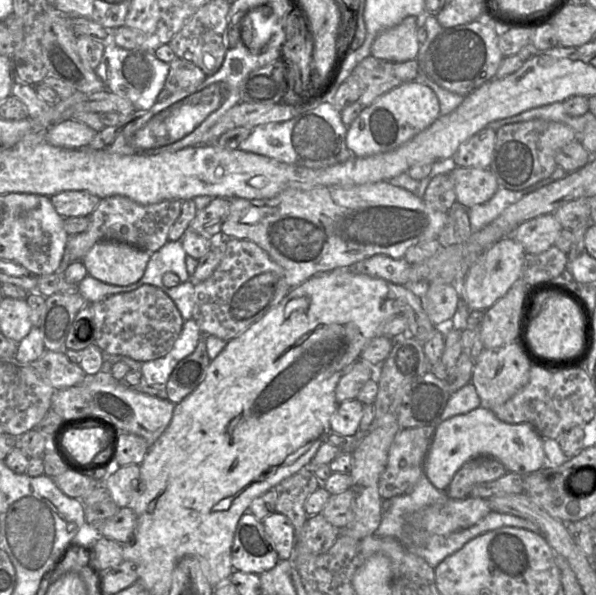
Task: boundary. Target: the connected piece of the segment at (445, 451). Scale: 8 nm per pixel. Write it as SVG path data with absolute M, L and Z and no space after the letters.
M480 406L436 425L424 464L424 473L439 490L446 491L455 473L468 461L488 456L499 460L508 472L527 475L546 465L544 439L527 423L509 424L498 419L488 407Z

